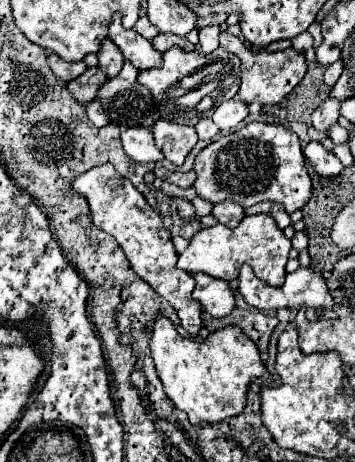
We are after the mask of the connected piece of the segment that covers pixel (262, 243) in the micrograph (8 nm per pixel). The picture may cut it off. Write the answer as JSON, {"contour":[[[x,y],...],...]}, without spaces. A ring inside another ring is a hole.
{"contour":[[[269,214],[245,216],[237,228],[227,228],[223,224],[199,230],[185,252],[179,254],[177,268],[195,274],[203,272],[219,280],[235,280],[239,276],[241,264],[249,264],[253,272],[269,286],[281,286],[285,282],[285,264],[289,260],[291,240],[283,236],[275,220]]]}

